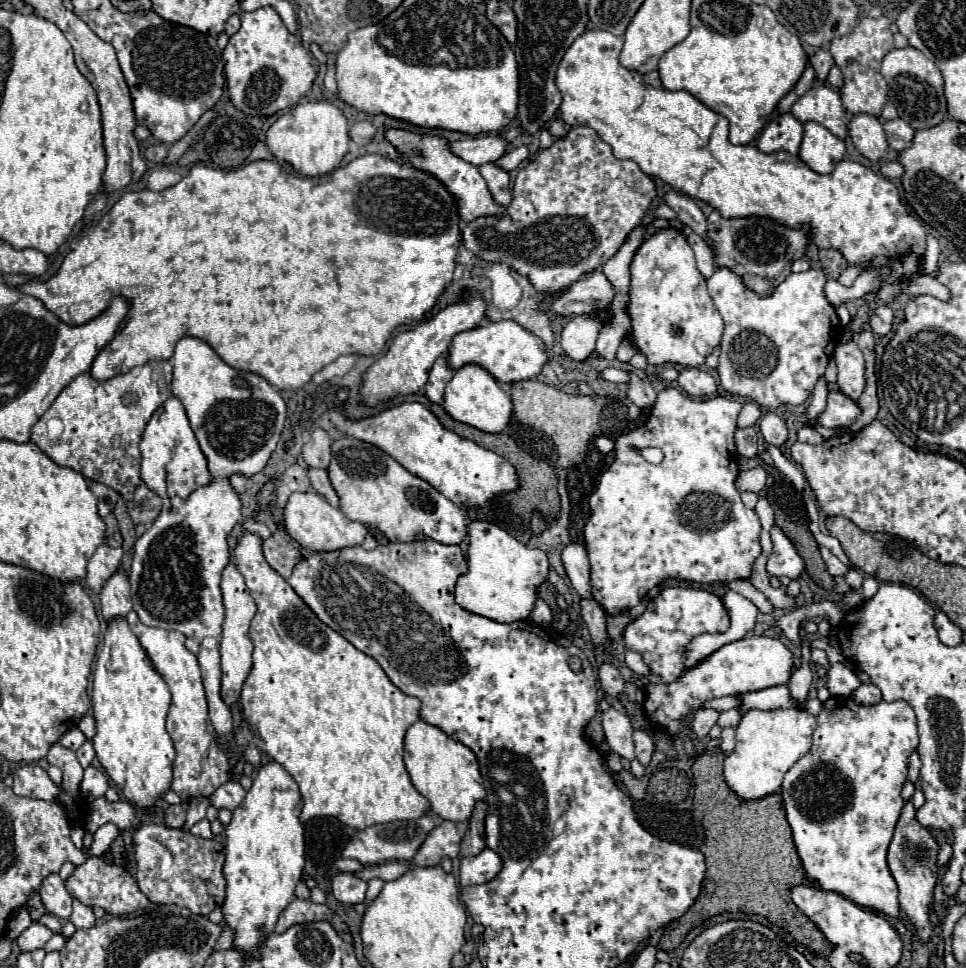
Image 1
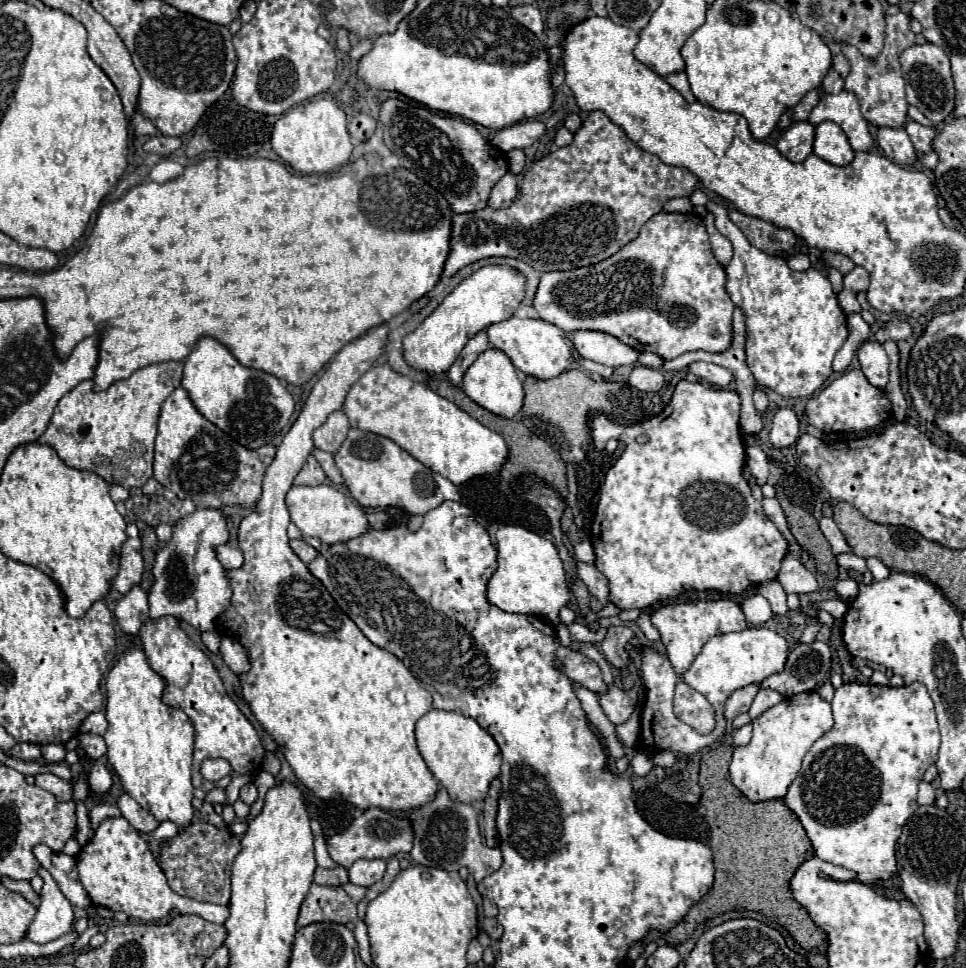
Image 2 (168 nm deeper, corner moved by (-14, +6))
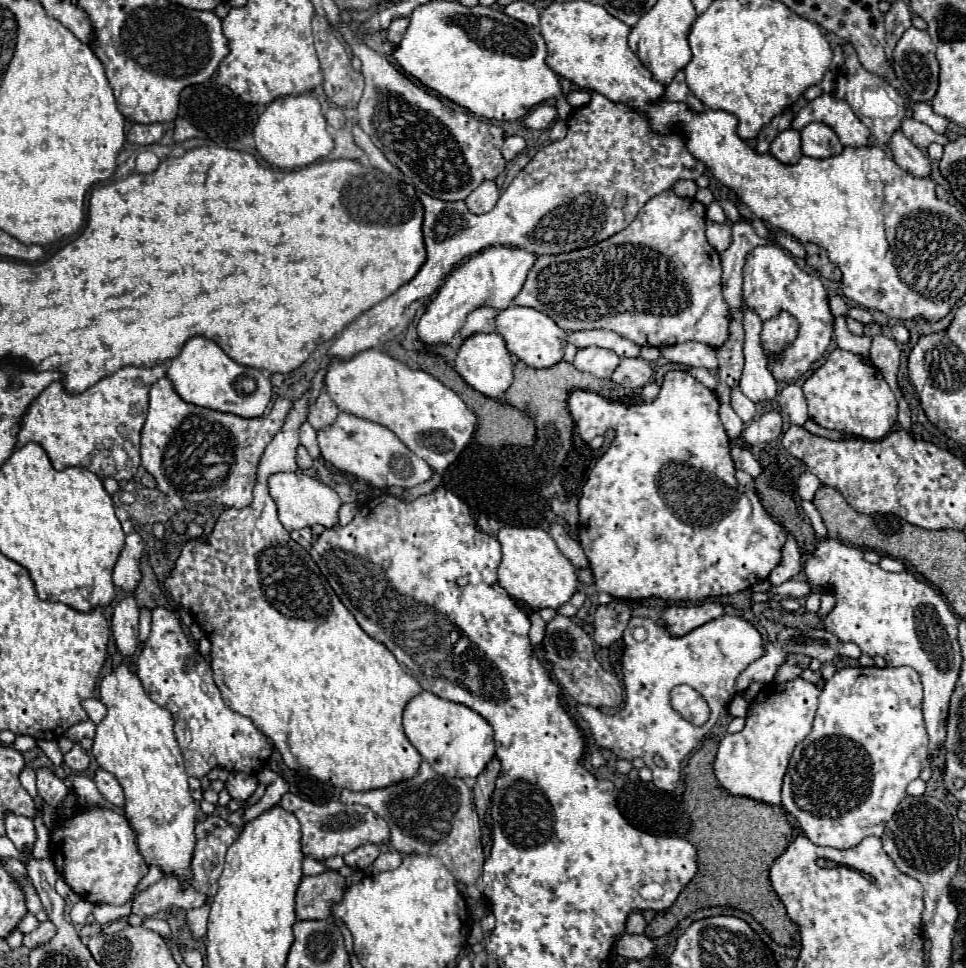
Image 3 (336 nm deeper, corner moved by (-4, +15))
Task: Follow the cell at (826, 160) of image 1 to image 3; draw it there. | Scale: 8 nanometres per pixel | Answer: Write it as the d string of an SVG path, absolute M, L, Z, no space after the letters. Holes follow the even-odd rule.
M820 122L808 124L802 132L802 152L810 158L830 158L842 152L842 144L832 128Z

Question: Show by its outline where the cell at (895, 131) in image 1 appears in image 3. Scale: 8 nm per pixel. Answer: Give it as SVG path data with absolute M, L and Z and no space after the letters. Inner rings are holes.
M912 116L904 118L904 122L902 122L902 132L904 132L904 136L906 136L912 144L916 144L920 150L926 150L932 142L938 142L938 144L942 144L942 146L950 142L948 136L936 134L930 126L926 126L924 122L920 122L920 120L912 118Z

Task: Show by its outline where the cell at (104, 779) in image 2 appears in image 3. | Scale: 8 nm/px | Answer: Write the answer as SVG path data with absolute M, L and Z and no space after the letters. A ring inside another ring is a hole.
M74 742L74 748L72 748L68 754L64 754L64 764L66 764L72 772L84 772L84 770L88 768L90 758L88 758L88 754L84 752L84 748L82 748L80 742Z

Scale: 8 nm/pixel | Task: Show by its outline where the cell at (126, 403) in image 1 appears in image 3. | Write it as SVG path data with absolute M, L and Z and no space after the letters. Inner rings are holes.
M158 364L154 368L124 366L112 376L102 378L82 394L68 394L60 382L54 382L28 406L26 414L22 416L20 432L16 436L16 448L22 448L28 442L36 442L46 450L56 470L68 466L82 466L102 480L104 478L114 478L118 482L132 480L134 472L140 466L140 430L148 414L148 392L150 386L164 376L166 376L166 364Z

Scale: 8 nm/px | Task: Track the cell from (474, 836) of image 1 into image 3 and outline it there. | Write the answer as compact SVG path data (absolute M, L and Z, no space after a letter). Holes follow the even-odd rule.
M494 756L488 766L478 774L476 778L476 786L474 786L474 804L476 804L476 810L478 810L478 816L484 820L484 814L486 814L486 808L488 808L488 802L490 802L490 796L494 792L494 782L500 774L500 760Z

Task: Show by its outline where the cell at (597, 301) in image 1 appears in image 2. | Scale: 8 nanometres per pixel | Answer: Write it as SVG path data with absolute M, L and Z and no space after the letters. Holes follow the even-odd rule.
M658 213L640 229L640 235L634 241L624 245L612 257L590 267L542 273L534 297L534 309L538 311L540 319L560 327L566 333L578 329L606 331L636 351L652 351L662 359L676 359L686 351L698 349L722 353L732 343L734 313L734 303L730 301L724 283L724 267L712 255L702 219L688 213Z

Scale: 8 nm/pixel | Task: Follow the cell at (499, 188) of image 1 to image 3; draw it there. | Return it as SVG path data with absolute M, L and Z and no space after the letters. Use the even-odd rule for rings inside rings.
M482 182L474 192L468 194L468 198L464 202L470 212L486 214L494 208L498 198L500 198L500 190L498 190L496 182Z

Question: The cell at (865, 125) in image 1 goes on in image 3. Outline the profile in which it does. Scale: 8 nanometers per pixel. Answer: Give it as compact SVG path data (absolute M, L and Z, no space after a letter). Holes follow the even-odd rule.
M894 132L888 146L894 154L894 162L904 172L910 172L910 176L918 176L918 178L930 176L932 166L930 166L928 156L920 148L916 148L902 132Z

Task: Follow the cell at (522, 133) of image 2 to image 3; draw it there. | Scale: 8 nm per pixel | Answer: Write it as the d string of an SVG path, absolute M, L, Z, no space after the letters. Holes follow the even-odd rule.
M538 106L524 118L524 124L530 130L540 130L540 128L548 128L554 122L554 118L556 118L554 106Z

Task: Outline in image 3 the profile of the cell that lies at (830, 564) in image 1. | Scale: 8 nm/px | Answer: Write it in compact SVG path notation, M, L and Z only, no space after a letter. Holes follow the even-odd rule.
M802 472L798 478L798 494L804 500L812 500L816 490L820 488L820 480L812 472Z

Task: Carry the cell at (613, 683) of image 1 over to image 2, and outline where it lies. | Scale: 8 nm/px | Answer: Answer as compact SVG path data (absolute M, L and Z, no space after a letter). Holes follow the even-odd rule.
M618 625L610 627L606 639L600 643L606 659L610 665L616 669L624 669L628 665L628 653L626 653L626 643L634 637L634 631L628 625Z

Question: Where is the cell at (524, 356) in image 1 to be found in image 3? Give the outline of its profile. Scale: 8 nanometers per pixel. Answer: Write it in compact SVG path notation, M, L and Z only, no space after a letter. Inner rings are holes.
M508 306L506 310L500 310L496 318L496 328L498 328L498 334L504 336L510 354L514 354L518 360L526 362L532 368L550 368L556 362L560 362L564 356L568 334L552 318L548 318L546 314L534 308Z

